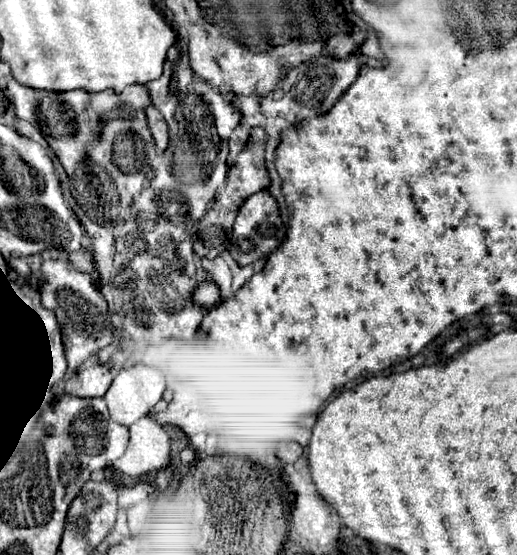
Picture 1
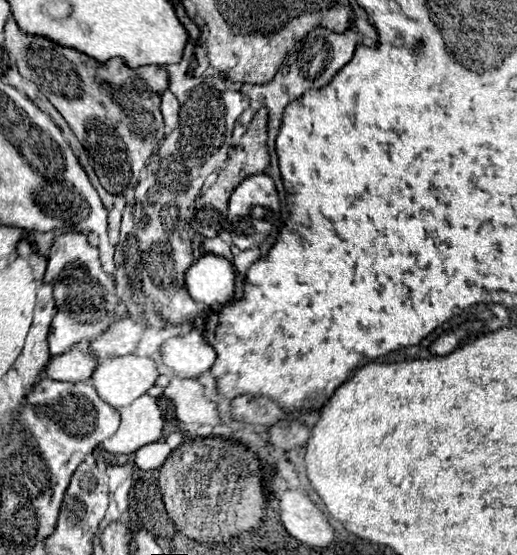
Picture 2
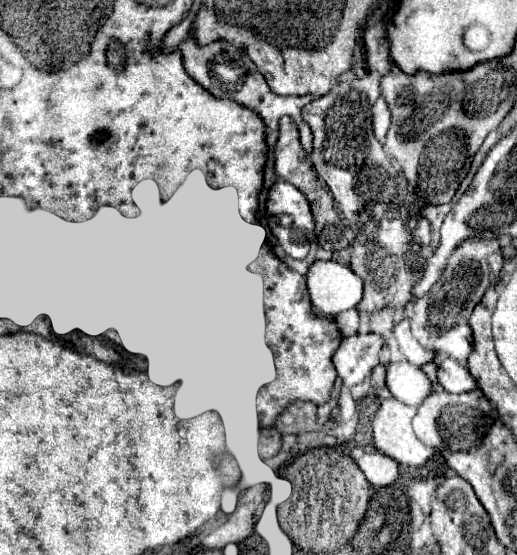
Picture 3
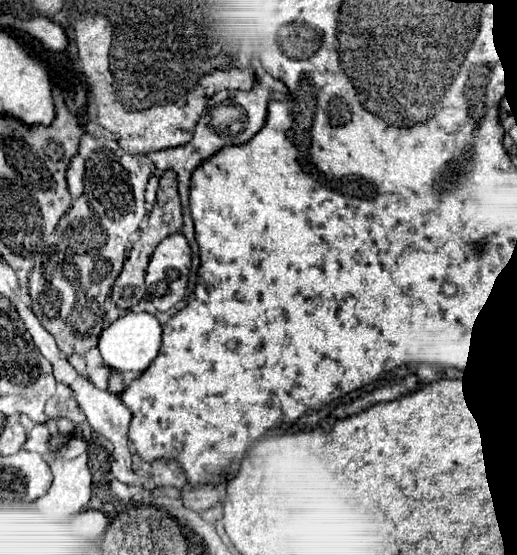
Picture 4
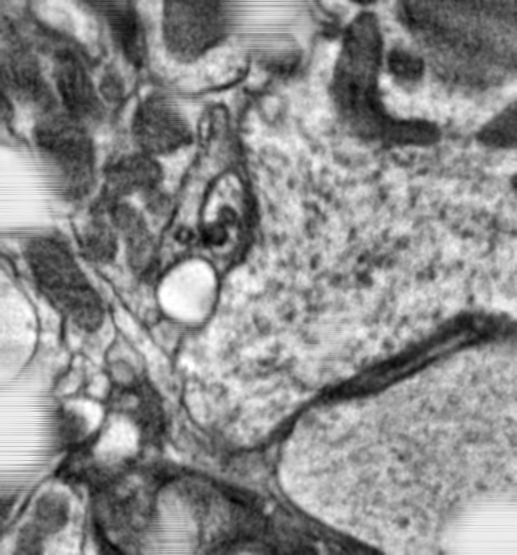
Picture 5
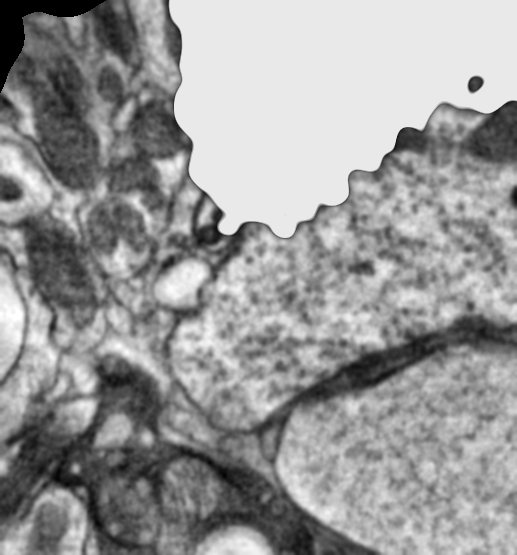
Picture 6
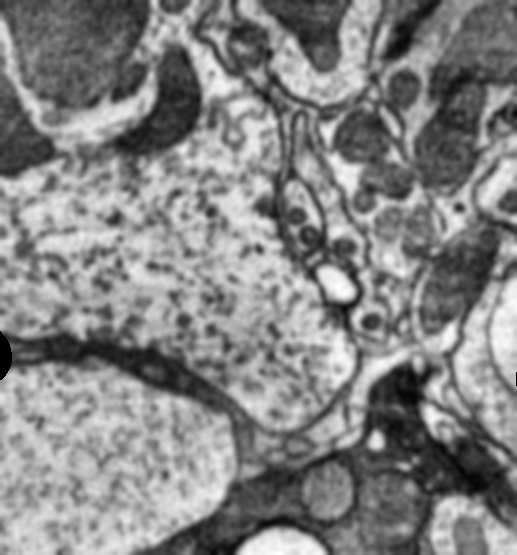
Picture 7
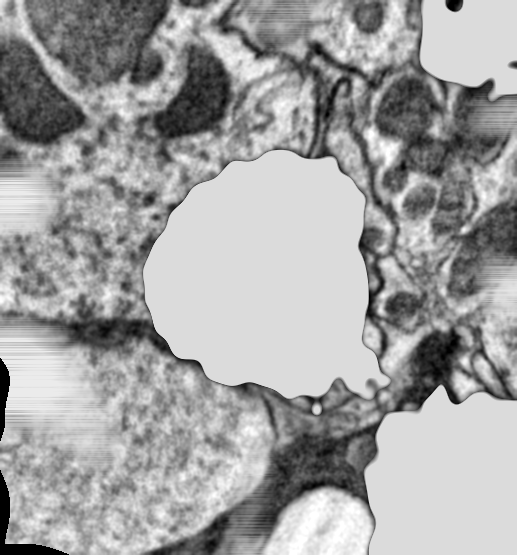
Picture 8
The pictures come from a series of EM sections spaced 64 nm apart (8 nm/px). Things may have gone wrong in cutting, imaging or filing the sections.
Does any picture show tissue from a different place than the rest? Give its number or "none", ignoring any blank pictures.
none

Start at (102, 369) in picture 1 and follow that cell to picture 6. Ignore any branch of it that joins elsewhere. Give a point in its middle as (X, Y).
(61, 388)

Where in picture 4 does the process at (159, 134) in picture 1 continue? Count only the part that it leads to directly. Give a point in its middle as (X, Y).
(75, 175)

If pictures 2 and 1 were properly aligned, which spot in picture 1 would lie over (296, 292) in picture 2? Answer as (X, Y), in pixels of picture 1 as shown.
(283, 307)

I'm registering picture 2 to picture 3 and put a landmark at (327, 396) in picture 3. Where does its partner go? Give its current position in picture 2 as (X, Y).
(217, 392)

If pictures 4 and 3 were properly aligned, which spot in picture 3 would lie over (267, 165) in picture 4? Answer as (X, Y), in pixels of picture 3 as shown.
(192, 113)

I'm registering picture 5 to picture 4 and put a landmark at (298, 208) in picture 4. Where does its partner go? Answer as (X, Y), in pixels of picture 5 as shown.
(353, 158)

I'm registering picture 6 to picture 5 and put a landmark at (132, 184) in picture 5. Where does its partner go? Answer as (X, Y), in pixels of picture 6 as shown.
(134, 188)

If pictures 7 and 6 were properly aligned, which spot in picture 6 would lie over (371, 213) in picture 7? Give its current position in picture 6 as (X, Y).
(145, 208)

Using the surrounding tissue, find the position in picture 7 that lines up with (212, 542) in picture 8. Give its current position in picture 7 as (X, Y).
(173, 553)

